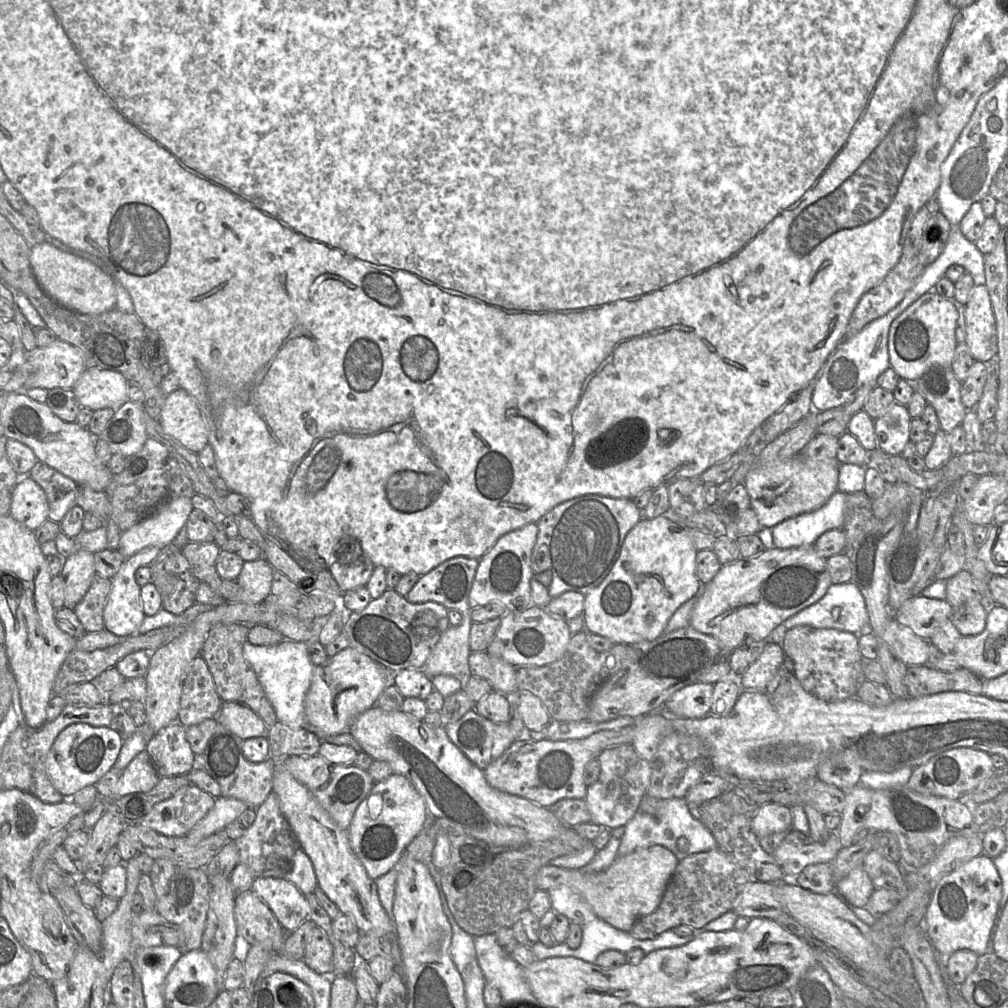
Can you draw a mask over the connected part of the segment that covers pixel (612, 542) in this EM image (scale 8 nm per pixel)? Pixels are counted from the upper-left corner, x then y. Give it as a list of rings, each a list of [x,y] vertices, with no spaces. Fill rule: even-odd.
[[[586,494],[556,505],[536,523],[538,533],[531,555],[531,596],[534,606],[545,608],[561,594],[574,591],[583,595],[596,588],[608,575],[618,559],[627,533],[642,519],[631,499]]]

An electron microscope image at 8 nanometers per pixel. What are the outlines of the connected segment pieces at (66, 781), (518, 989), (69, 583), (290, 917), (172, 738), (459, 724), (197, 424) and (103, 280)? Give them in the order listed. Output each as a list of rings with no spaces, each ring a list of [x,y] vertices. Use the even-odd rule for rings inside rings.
[[[87,723],[67,726],[55,739],[46,758],[46,772],[52,785],[65,798],[71,798],[85,786],[95,785],[114,766],[122,742],[122,735],[115,728],[94,727]]]
[[[495,933],[475,936],[474,945],[486,983],[495,986],[501,993],[502,1007],[516,1002],[537,1002],[525,978],[524,968],[500,947]]]
[[[79,548],[66,558],[60,574],[65,581],[64,607],[74,609],[96,574],[94,553]]]
[[[258,877],[251,890],[267,904],[287,933],[296,930],[309,919],[310,906],[304,894],[290,881]]]
[[[178,721],[156,732],[149,740],[146,751],[160,777],[186,775],[196,767],[196,755],[186,738],[186,727]]]
[[[474,709],[444,729],[452,743],[483,770],[516,740],[508,723],[494,723]]]
[[[183,388],[166,396],[160,423],[165,433],[196,454],[208,444],[206,422],[195,399]]]
[[[48,241],[31,247],[30,264],[42,290],[63,307],[82,314],[100,314],[117,309],[115,280],[101,265],[65,252]]]

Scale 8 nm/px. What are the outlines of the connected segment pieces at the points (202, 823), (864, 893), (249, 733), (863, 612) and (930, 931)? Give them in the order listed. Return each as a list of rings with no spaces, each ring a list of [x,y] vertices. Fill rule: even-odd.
[[[217,797],[213,808],[187,833],[191,840],[201,840],[236,820],[249,806],[231,797]]]
[[[863,867],[853,869],[835,884],[835,892],[848,904],[863,908],[867,905],[875,887]]]
[[[223,702],[215,717],[229,731],[243,740],[251,737],[267,737],[269,728],[248,706],[238,702]]]
[[[853,582],[832,583],[820,600],[789,617],[783,624],[787,630],[797,626],[807,625],[814,628],[837,629],[860,634],[869,627],[869,615],[864,596],[856,584]]]
[[[984,853],[970,859],[966,863],[959,866],[957,869],[953,870],[952,872],[942,877],[932,894],[931,900],[927,906],[927,910],[926,910],[925,917],[924,917],[926,935],[929,938],[938,956],[948,957],[954,952],[958,950],[963,950],[963,949],[971,950],[979,956],[986,953],[986,948],[987,948],[990,934],[992,932],[992,927],[995,921],[995,915],[996,915],[1000,900],[1001,900],[1001,894],[1002,894],[1002,882],[1000,879],[1000,875],[993,863],[993,860]]]

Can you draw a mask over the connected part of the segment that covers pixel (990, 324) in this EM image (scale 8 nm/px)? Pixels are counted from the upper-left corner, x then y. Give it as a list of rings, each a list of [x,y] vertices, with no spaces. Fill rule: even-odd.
[[[975,285],[965,304],[966,337],[975,361],[992,364],[997,354],[996,321],[988,288]]]

